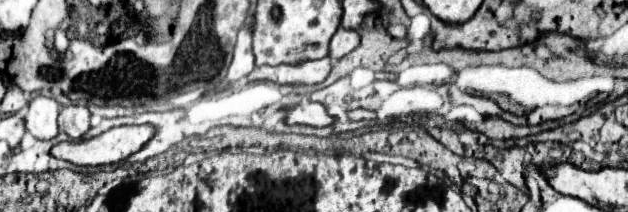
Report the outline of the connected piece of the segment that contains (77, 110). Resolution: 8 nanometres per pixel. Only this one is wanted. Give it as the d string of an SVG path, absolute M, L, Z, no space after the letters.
M82 104L62 106L60 114L58 114L58 126L60 126L60 132L66 132L72 140L82 138L90 128L88 108Z

